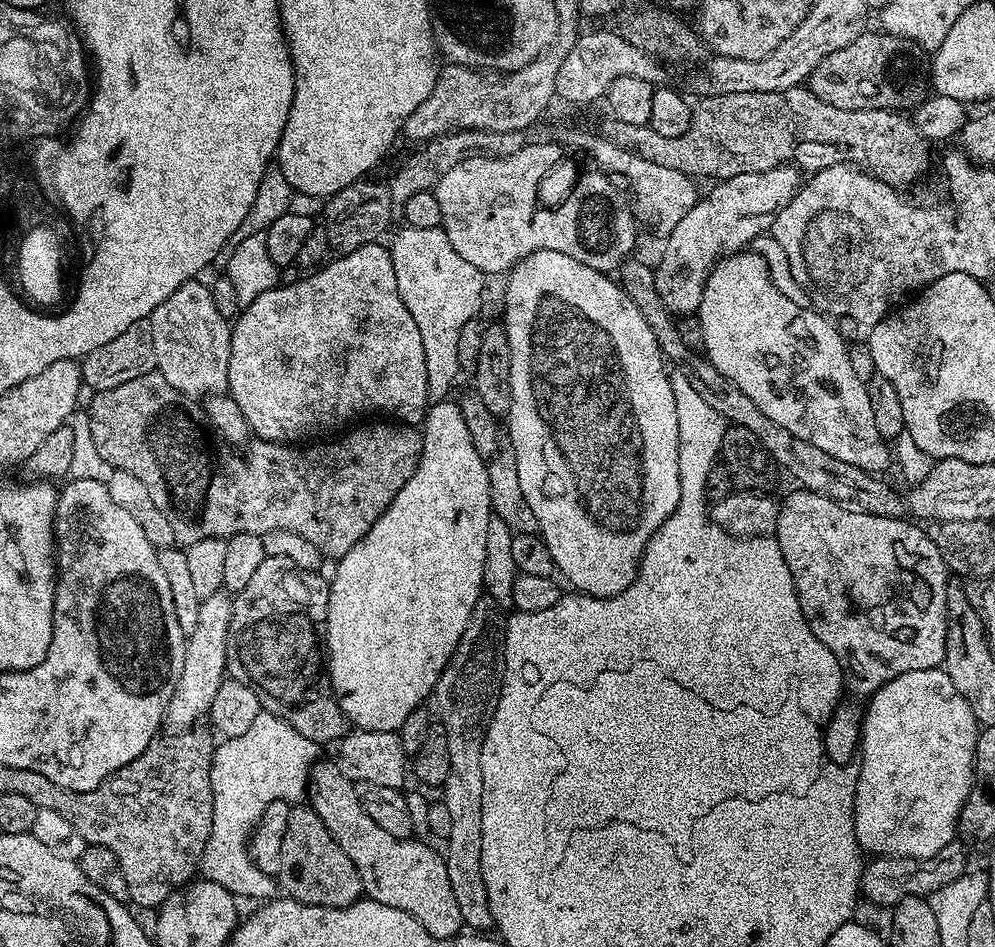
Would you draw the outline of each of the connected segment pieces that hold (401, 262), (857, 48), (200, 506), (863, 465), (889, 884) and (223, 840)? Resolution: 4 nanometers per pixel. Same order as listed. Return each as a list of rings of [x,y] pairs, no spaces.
[[[401,227],[401,232],[390,243],[392,261],[394,262],[394,278],[398,278],[398,294],[402,302],[406,302],[406,310],[410,310],[410,318],[418,325],[422,334],[422,351],[426,354],[426,386],[432,398],[448,398],[453,395],[452,387],[456,379],[462,376],[458,366],[458,334],[466,322],[477,319],[480,313],[480,299],[484,296],[485,273],[478,270],[450,246],[450,238],[446,238],[443,227],[410,228]]]
[[[865,30],[850,46],[834,50],[809,74],[806,87],[822,102],[838,106],[842,110],[859,108],[887,108],[912,110],[926,99],[926,91],[920,85],[916,64],[908,57],[909,45],[900,36],[891,36],[883,30]]]
[[[158,371],[142,374],[142,378],[134,378],[122,386],[114,386],[114,390],[102,390],[95,393],[91,398],[93,399],[92,405],[88,408],[88,436],[92,439],[97,454],[106,463],[113,464],[111,466],[113,469],[134,474],[134,478],[142,481],[142,486],[146,486],[146,491],[150,493],[154,506],[158,506],[158,510],[162,510],[163,516],[170,521],[170,527],[174,529],[176,544],[180,546],[202,542],[202,538],[227,538],[243,532],[263,536],[270,530],[294,530],[294,534],[302,534],[302,538],[314,542],[314,546],[318,546],[318,550],[326,558],[342,557],[366,535],[370,526],[374,526],[374,522],[378,522],[381,514],[394,502],[398,490],[402,490],[402,486],[406,486],[406,482],[420,465],[422,442],[424,441],[423,435],[417,429],[416,432],[412,429],[415,427],[404,422],[368,424],[365,428],[354,429],[353,432],[345,431],[343,433],[345,436],[341,440],[334,441],[332,448],[296,448],[300,446],[293,446],[288,442],[256,438],[247,445],[248,457],[245,460],[235,460],[230,453],[223,452],[218,445],[212,444],[214,436],[210,431],[207,414],[204,413],[201,405],[193,397],[174,390],[174,386],[170,386],[170,382],[166,382],[166,378],[162,378],[162,374]]]
[[[741,250],[717,260],[702,290],[698,323],[706,359],[726,374],[726,378],[730,378],[730,382],[746,394],[746,398],[752,399],[754,406],[758,406],[766,418],[778,422],[778,426],[790,430],[790,434],[818,446],[818,450],[826,450],[826,454],[834,454],[834,458],[850,462],[850,466],[880,474],[888,460],[890,464],[889,441],[884,440],[882,434],[878,434],[878,426],[874,426],[868,385],[854,375],[849,345],[844,344],[839,330],[832,325],[835,323],[827,315],[790,302],[790,298],[774,286],[770,270],[757,252]]]
[[[953,842],[942,846],[934,858],[916,860],[914,858],[902,858],[901,856],[875,857],[861,869],[860,889],[861,895],[872,903],[886,908],[895,907],[895,904],[904,897],[923,896],[928,897],[934,890],[946,886],[946,882],[954,882],[964,872],[969,871],[968,856],[965,845]]]
[[[263,710],[246,729],[246,734],[229,736],[216,744],[210,770],[214,794],[214,818],[199,871],[203,879],[226,886],[233,896],[267,902],[277,895],[278,885],[252,859],[250,841],[265,810],[274,802],[303,801],[310,792],[312,766],[321,759],[321,745],[302,738],[294,726]]]

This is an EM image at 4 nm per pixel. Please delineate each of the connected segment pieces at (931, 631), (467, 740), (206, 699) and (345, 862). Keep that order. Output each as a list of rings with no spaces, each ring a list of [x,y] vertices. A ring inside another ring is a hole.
[[[807,490],[795,491],[790,493],[780,504],[776,541],[782,550],[782,558],[786,558],[786,566],[792,575],[792,584],[796,587],[796,597],[800,603],[802,614],[808,620],[810,630],[814,630],[814,634],[819,640],[836,655],[840,667],[849,677],[857,676],[864,683],[865,693],[868,694],[877,692],[883,684],[910,670],[930,670],[941,667],[946,650],[946,586],[950,573],[944,564],[935,539],[929,533],[927,536],[922,529],[907,524],[907,519],[895,520],[874,514],[854,514],[854,510],[846,510],[842,506],[838,506],[838,502],[834,502],[822,494],[814,494]]]
[[[482,598],[474,606],[474,610],[470,614],[470,622],[466,622],[466,630],[462,630],[462,638],[458,642],[458,646],[454,650],[454,654],[450,658],[450,662],[442,670],[442,674],[436,683],[434,693],[434,701],[436,700],[436,708],[440,711],[438,723],[446,730],[446,743],[450,746],[450,775],[446,778],[442,789],[442,803],[446,806],[446,810],[450,810],[450,834],[446,841],[448,852],[443,853],[446,862],[446,874],[450,874],[450,890],[454,890],[454,899],[458,902],[458,910],[462,910],[462,918],[465,925],[472,930],[488,930],[493,927],[492,911],[488,905],[488,895],[486,894],[486,882],[484,881],[484,843],[482,842],[482,742],[484,735],[488,733],[488,723],[492,720],[492,715],[496,709],[496,703],[500,697],[500,681],[504,679],[504,625],[506,616],[498,607],[495,600],[491,598]]]
[[[221,590],[210,594],[210,598],[201,600],[198,610],[198,622],[194,634],[186,637],[184,657],[182,658],[182,674],[178,678],[178,686],[174,686],[174,694],[168,703],[167,723],[173,729],[183,730],[199,725],[200,720],[209,715],[214,706],[214,698],[218,694],[218,686],[226,678],[226,638],[230,634],[230,614],[233,597]]]
[[[305,805],[300,812],[296,812],[296,816],[292,816],[292,828],[288,828],[288,848],[284,848],[284,871],[285,877],[280,884],[283,893],[306,905],[345,908],[363,895],[357,867],[334,841],[316,812]]]

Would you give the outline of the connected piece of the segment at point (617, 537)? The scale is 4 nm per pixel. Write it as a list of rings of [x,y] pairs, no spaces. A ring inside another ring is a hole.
[[[538,250],[527,256],[525,260],[519,260],[507,273],[506,279],[508,279],[508,285],[504,288],[504,317],[502,317],[502,323],[506,330],[506,338],[510,340],[510,390],[512,391],[512,405],[506,417],[506,423],[508,423],[506,436],[507,439],[508,436],[512,439],[510,447],[518,462],[518,482],[522,482],[522,494],[526,494],[526,503],[530,505],[530,510],[534,510],[534,518],[538,518],[538,526],[540,527],[538,534],[546,542],[546,547],[550,550],[550,558],[554,558],[557,573],[561,577],[564,575],[576,587],[573,589],[577,593],[585,596],[613,596],[622,590],[626,590],[626,586],[630,586],[634,582],[636,572],[640,568],[642,542],[647,542],[662,526],[662,522],[666,522],[666,518],[670,518],[670,514],[676,512],[676,507],[680,501],[680,491],[678,490],[678,482],[680,481],[678,478],[678,410],[674,402],[674,390],[669,373],[667,371],[664,373],[666,361],[660,352],[658,342],[654,338],[654,330],[650,330],[646,318],[642,318],[642,314],[638,311],[638,306],[634,306],[634,302],[630,302],[630,298],[625,294],[624,289],[611,275],[594,270],[590,266],[582,266],[582,262],[570,258],[570,254],[562,254],[558,250]]]

